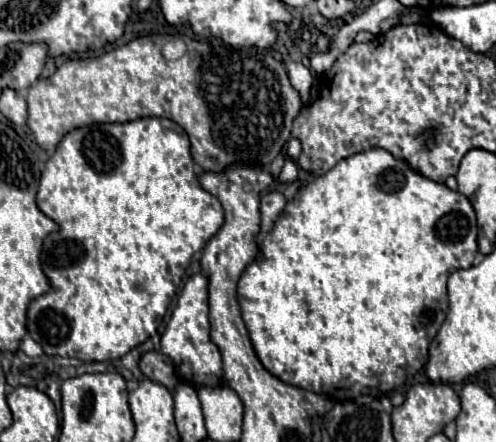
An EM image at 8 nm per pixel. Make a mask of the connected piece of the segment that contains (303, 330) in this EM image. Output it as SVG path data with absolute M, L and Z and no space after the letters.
M372 148L340 160L332 170L328 170L324 176L314 178L294 196L294 200L286 204L284 212L276 220L274 230L260 242L260 252L256 260L244 270L238 280L238 304L242 308L242 316L260 362L282 382L296 388L312 390L316 394L326 394L334 400L358 398L362 394L380 396L396 390L426 364L428 344L440 330L448 312L446 280L454 270L464 270L474 264L478 252L476 236L476 214L466 196L450 190L446 184L438 184L416 174L406 162L394 158L390 152L382 148Z

